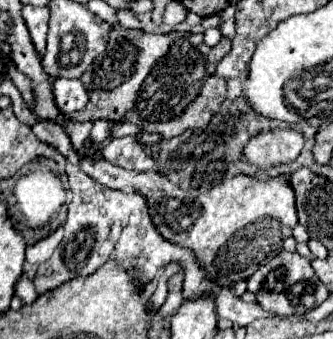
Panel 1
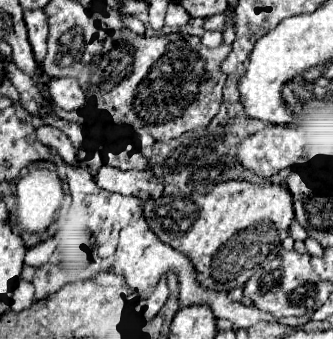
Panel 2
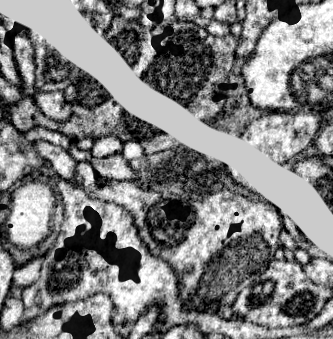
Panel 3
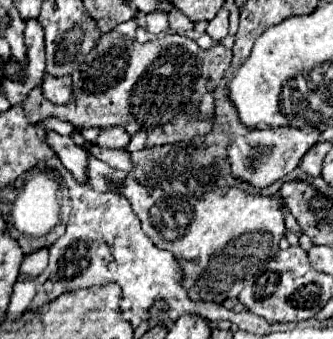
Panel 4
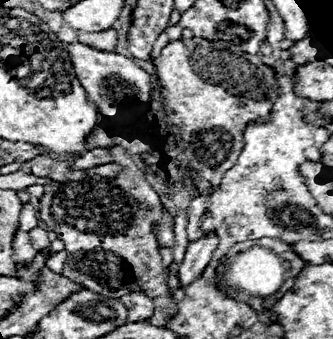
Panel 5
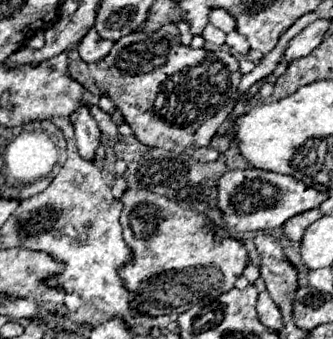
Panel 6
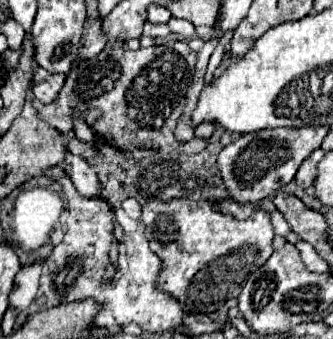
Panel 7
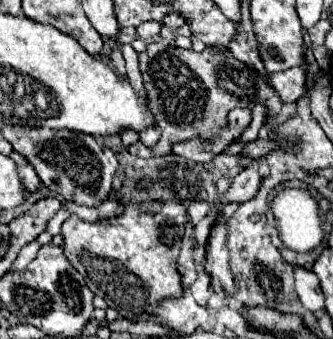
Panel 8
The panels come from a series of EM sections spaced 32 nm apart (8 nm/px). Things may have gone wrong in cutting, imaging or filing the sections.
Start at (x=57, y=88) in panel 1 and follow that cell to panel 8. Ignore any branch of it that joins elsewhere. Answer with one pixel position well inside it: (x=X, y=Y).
(x=291, y=85)

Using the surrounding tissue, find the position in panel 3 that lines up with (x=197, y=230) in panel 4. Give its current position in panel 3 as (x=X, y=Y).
(x=193, y=236)

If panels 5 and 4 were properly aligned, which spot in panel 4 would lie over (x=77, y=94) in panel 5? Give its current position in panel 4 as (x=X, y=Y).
(x=272, y=119)

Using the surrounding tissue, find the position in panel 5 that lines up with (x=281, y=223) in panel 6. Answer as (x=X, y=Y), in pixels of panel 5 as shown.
(x=117, y=53)

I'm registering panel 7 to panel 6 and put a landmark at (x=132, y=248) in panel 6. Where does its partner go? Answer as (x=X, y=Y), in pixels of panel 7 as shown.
(x=166, y=255)

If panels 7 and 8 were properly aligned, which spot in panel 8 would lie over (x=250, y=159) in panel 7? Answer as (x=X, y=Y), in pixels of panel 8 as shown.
(x=82, y=159)

